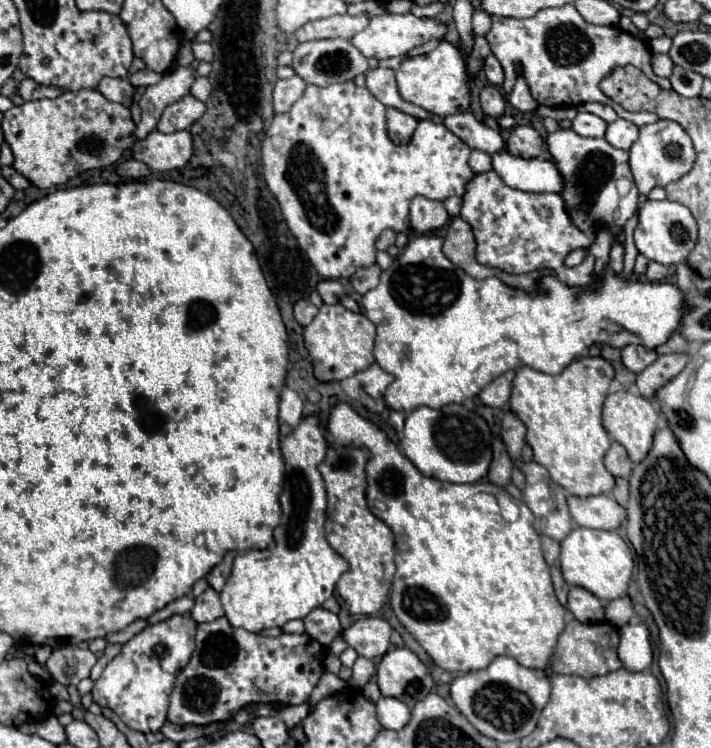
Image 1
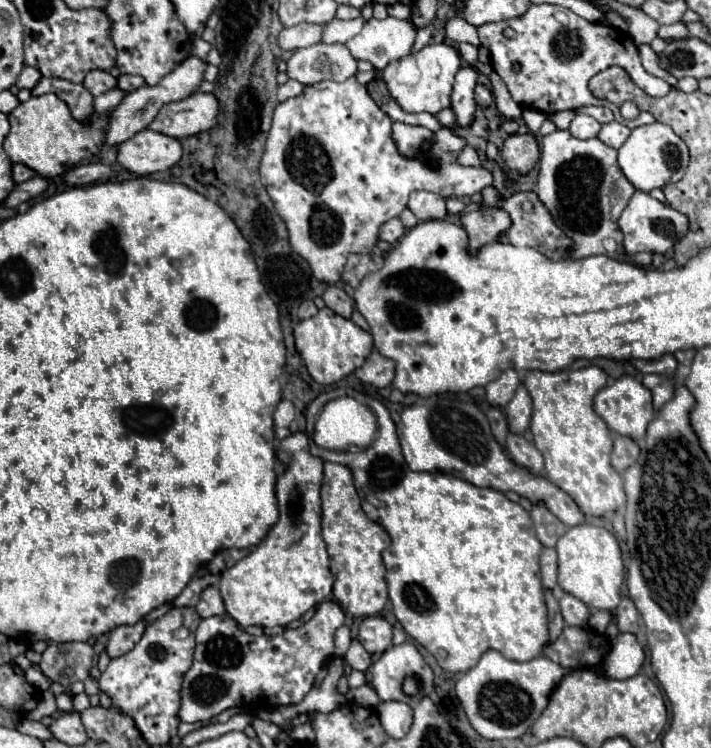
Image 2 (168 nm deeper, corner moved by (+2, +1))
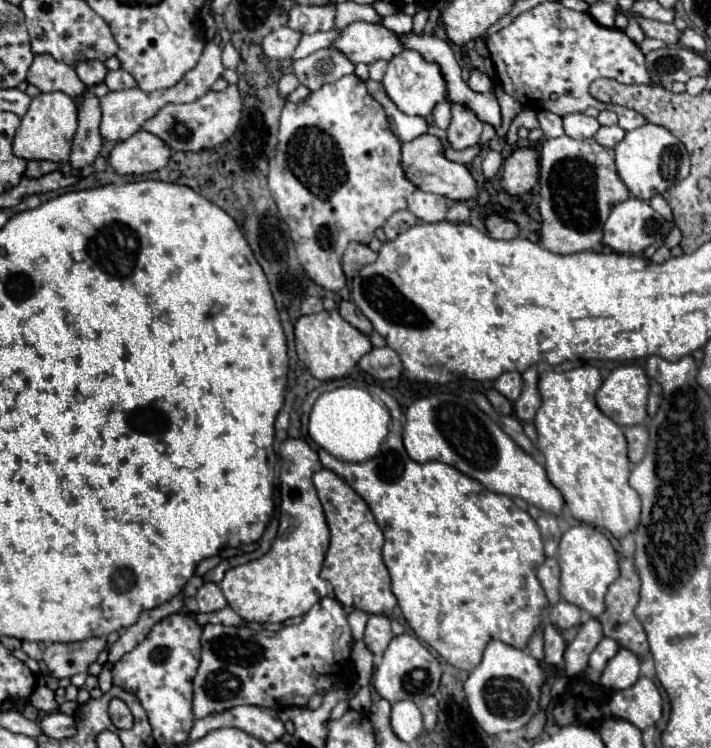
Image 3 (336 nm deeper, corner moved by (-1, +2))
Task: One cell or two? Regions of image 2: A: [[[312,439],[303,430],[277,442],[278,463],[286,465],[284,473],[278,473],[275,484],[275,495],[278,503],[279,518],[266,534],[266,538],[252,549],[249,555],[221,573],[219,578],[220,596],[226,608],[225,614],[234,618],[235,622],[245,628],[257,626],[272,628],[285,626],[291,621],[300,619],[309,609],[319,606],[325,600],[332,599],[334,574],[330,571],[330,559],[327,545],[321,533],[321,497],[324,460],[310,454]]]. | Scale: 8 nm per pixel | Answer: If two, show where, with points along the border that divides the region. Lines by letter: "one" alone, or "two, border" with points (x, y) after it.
A: one

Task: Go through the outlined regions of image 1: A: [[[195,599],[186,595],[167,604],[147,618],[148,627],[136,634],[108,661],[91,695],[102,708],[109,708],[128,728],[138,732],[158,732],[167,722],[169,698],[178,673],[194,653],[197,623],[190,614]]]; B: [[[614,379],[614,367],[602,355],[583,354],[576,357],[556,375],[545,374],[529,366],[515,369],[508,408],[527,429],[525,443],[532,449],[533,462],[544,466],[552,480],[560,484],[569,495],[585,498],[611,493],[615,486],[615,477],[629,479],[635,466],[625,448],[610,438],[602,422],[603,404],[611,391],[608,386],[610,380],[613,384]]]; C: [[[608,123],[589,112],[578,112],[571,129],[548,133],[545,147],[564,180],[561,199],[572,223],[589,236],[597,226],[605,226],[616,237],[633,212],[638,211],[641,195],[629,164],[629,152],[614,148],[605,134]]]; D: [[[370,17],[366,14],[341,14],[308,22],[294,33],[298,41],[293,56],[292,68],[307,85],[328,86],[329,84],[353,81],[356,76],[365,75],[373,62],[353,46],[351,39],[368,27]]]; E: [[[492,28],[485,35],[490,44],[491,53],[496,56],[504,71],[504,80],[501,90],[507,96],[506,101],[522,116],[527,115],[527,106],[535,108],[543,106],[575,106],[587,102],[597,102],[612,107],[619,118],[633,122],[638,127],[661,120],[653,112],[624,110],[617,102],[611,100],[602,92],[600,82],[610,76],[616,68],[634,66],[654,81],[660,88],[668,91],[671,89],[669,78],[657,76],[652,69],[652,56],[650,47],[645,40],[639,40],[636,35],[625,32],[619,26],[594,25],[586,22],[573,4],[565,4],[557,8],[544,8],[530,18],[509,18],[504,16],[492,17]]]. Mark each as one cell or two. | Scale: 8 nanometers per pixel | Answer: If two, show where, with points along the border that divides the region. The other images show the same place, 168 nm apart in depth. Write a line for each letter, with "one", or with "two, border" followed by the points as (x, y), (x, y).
A: two, border (189, 612), (170, 615), (161, 621), (148, 625)
B: two, border (612, 440), (609, 448), (603, 455), (602, 463), (615, 476)
C: two, border (570, 129), (573, 129), (580, 135), (604, 137)
D: two, border (350, 40), (344, 37), (328, 37), (310, 39), (298, 43)
E: two, border (508, 95), (515, 81), (521, 76), (537, 105)

